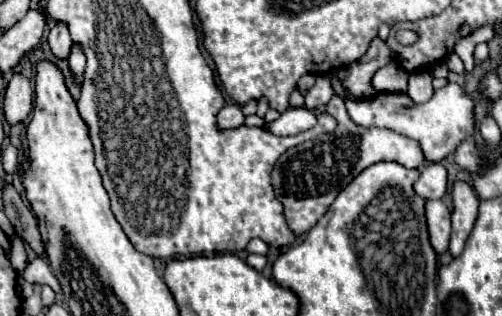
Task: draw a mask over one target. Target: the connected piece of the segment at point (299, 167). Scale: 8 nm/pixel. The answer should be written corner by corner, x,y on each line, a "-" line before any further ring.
332,97
326,105
326,111
338,121
336,131
288,149
278,159
272,171
272,185
276,189
276,197
282,201
284,217
296,235
312,229
312,225
320,221
320,217
326,213
338,193
350,183
350,179
354,179
366,167
380,161
396,161
408,169
420,169
424,165
424,151
420,149
420,145
416,145
416,141
390,129
366,129
362,125
356,125
348,117
344,99

